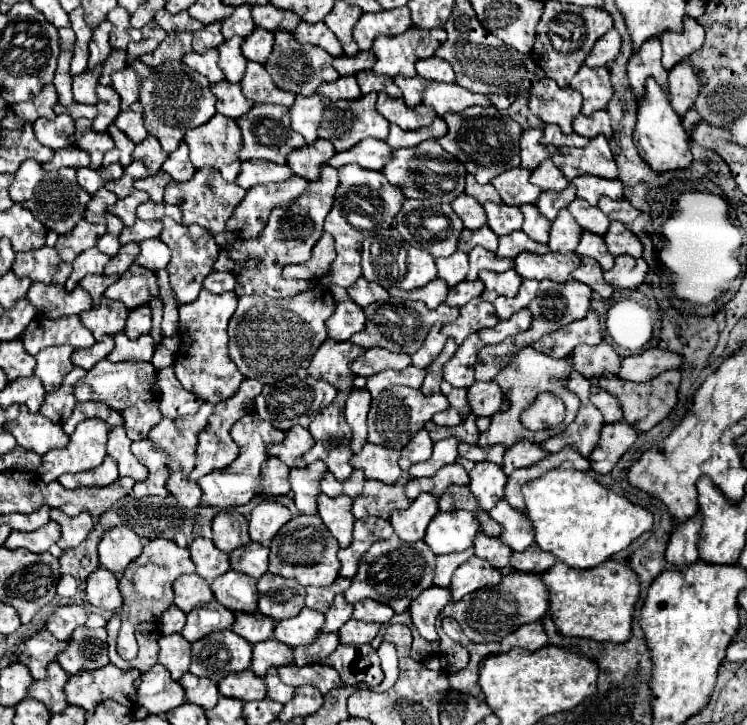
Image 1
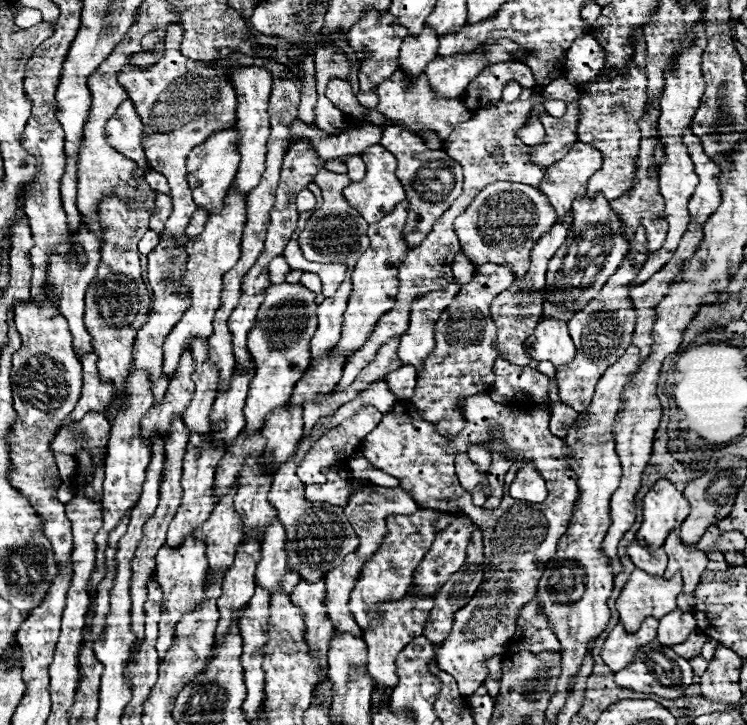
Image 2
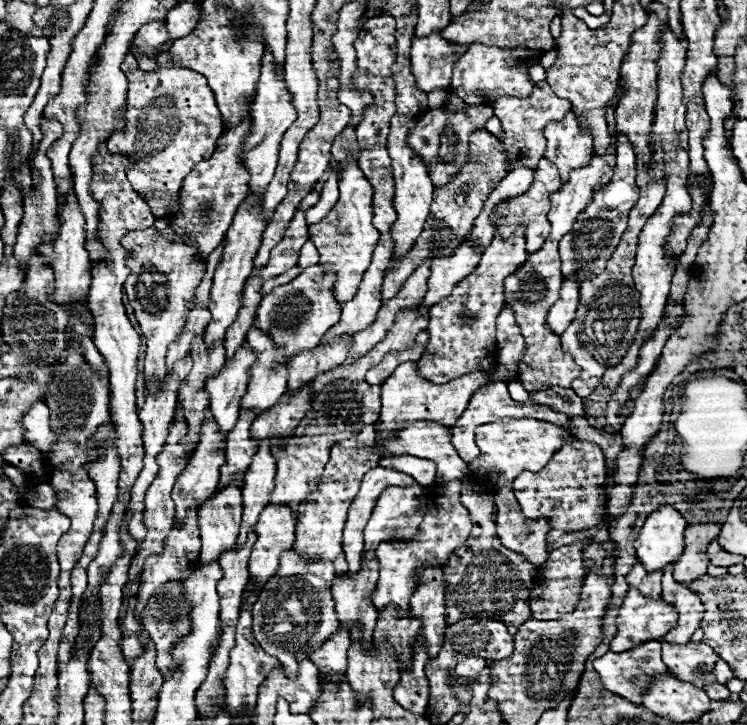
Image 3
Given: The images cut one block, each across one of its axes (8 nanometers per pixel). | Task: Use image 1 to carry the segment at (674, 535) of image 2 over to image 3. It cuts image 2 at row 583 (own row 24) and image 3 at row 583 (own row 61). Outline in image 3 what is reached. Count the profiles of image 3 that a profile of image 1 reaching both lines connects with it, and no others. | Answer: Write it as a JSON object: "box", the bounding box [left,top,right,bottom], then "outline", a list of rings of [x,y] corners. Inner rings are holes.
{"box":[662,564,704,644],"outline":[[[672,564],[664,568],[662,598],[674,604],[674,608],[678,610],[678,626],[672,628],[664,636],[664,640],[674,644],[688,644],[690,636],[702,622],[704,604],[700,602],[700,596],[696,596],[696,592],[692,592],[686,584],[680,584],[672,578]]]}

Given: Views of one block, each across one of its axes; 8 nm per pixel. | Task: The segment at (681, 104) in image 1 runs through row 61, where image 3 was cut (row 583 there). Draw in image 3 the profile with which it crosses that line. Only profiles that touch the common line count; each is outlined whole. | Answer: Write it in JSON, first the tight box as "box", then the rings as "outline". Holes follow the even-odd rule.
{"box":[674,522,722,584],"outline":[[[706,522],[706,524],[688,524],[686,528],[686,548],[678,562],[674,562],[674,578],[682,584],[690,584],[692,580],[706,574],[710,566],[706,548],[720,534],[722,524]]]}

